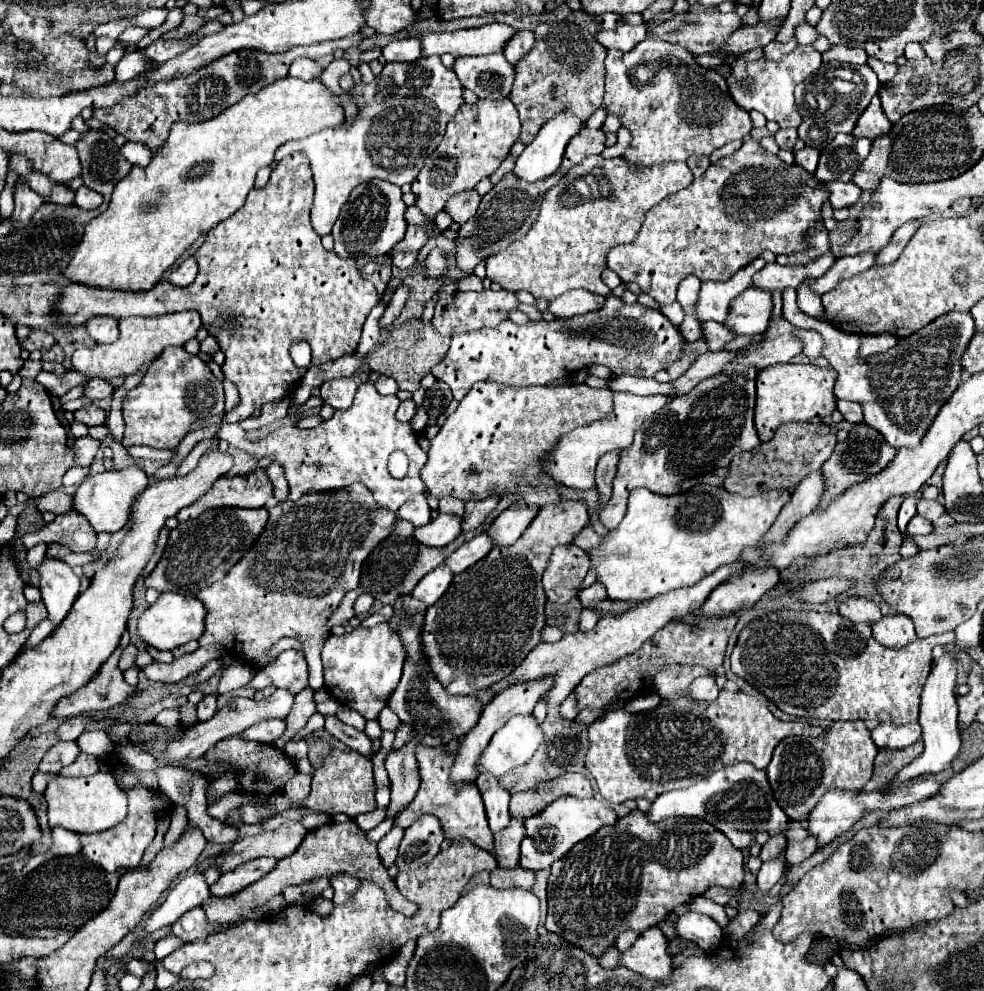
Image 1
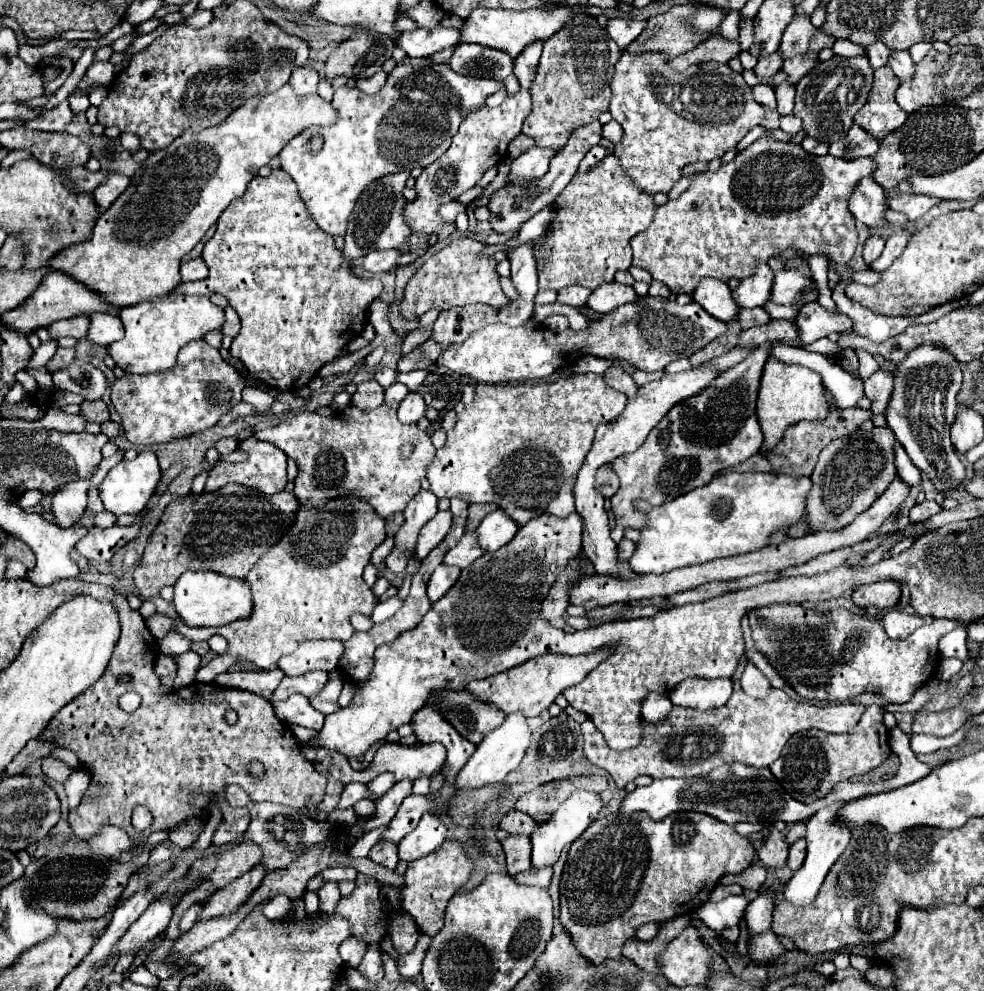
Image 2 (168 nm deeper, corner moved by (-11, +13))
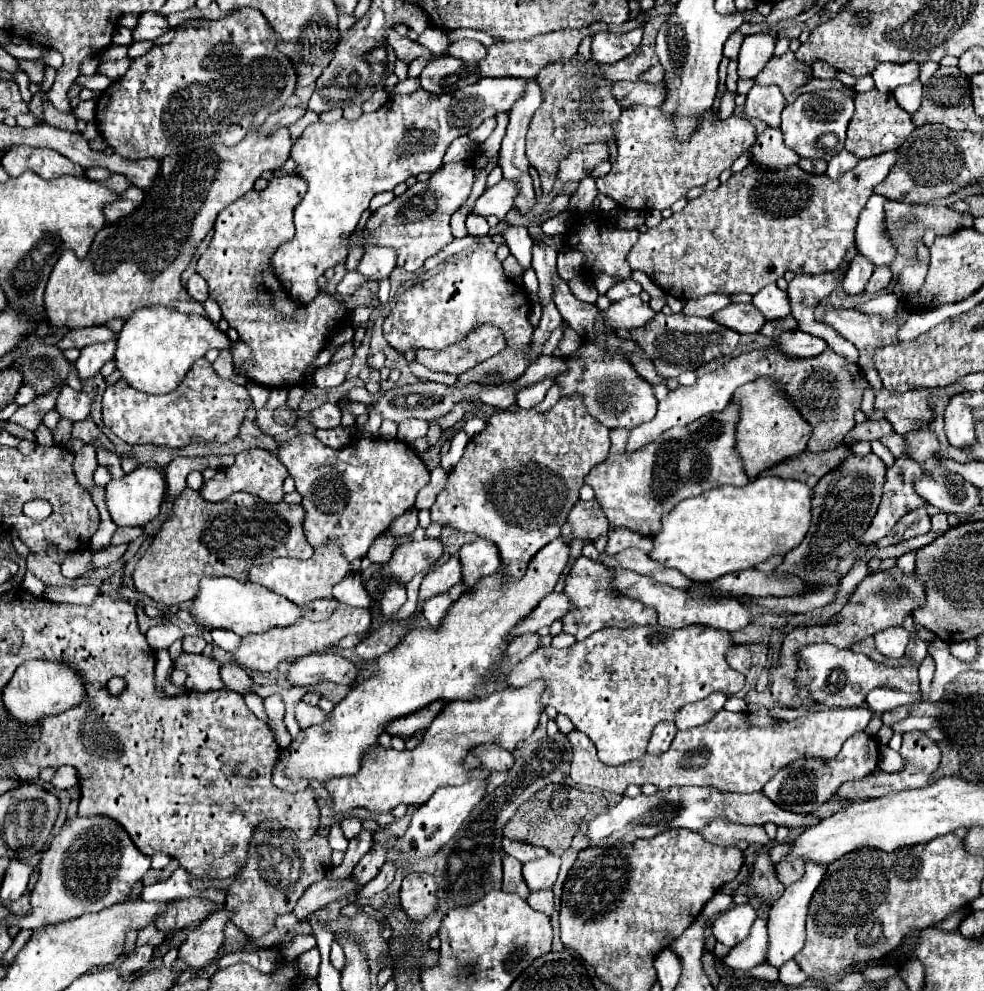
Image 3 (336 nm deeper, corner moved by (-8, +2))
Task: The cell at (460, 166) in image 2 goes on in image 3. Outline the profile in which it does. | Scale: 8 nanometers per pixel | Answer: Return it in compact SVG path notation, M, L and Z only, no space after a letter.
M471 162L445 164L431 176L431 180L409 186L407 192L395 196L393 202L377 208L369 216L363 230L359 230L359 234L357 232L349 234L347 242L359 236L365 252L373 246L389 246L397 252L397 266L405 268L407 272L417 272L421 270L427 258L435 256L449 242L453 242L449 220L467 202L473 182L475 182L475 174Z

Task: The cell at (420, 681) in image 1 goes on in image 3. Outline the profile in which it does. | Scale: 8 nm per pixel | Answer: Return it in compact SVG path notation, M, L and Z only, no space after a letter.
M487 744L487 746L479 746L475 750L475 754L481 758L483 766L489 770L503 770L509 772L513 768L513 754L499 748L497 744Z

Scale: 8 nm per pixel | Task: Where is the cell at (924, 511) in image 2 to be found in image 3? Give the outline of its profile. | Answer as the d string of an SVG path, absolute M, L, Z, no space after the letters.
M925 516L925 518L913 522L913 524L905 530L903 540L909 540L909 538L915 538L915 536L921 536L921 534L925 534L925 532L929 532L929 516Z

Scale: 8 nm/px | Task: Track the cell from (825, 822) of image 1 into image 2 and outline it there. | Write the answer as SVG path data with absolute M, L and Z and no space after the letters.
M836 801L832 805L826 805L824 809L820 809L808 823L808 833L806 833L806 841L808 841L808 855L806 855L806 861L804 865L792 875L792 879L786 883L786 889L784 889L784 899L794 903L794 905L810 905L826 877L826 873L830 871L830 867L836 863L836 859L844 853L844 849L848 847L848 841L852 837L852 827L846 827L840 819L838 819L838 813L840 809L844 807L846 801Z

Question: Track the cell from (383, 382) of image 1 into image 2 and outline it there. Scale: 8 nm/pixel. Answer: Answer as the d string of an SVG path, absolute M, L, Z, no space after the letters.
M388 367L376 371L376 375L374 375L374 379L376 379L382 387L390 387L392 383L396 383L396 377L398 377L398 371L388 369Z

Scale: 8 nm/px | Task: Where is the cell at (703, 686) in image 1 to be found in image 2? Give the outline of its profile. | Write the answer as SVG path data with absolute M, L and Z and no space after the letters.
M688 677L688 681L682 681L672 689L670 699L674 705L692 707L692 709L714 709L722 707L732 695L732 681L730 679L716 679L716 681L704 681L702 677Z

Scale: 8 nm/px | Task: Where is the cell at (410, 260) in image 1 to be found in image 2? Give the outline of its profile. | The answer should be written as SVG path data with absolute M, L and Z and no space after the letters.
M386 249L386 251L374 251L374 253L368 253L364 257L364 267L372 273L382 273L382 271L388 271L388 269L394 269L396 263L398 263L398 257L402 253L398 249Z

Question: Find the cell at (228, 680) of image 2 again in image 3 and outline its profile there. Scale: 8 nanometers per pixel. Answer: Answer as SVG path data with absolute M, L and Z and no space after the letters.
M225 664L221 666L221 680L225 682L225 686L229 690L235 690L239 694L245 694L245 692L251 692L251 684L253 680L249 678L249 674L239 666L239 664Z

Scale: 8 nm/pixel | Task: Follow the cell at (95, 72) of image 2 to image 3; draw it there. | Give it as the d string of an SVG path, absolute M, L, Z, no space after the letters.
M93 100L81 101L79 106L73 110L73 114L77 116L77 118L83 118L85 122L89 122L89 120L93 120L95 118L97 104Z

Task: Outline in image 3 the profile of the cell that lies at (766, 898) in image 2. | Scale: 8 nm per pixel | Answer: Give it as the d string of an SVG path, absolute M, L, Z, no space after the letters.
M757 918L751 928L751 934L723 958L723 964L731 970L747 972L757 964L763 964L765 954L767 954L767 926L765 920Z

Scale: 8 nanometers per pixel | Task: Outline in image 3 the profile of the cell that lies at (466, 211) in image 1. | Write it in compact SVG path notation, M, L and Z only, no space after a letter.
M467 216L467 230L471 236L487 236L489 224L483 216Z

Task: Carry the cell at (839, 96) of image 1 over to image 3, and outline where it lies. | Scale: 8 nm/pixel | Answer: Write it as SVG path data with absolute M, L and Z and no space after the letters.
M819 90L801 94L793 104L785 106L781 132L785 136L785 144L793 148L799 156L811 160L829 162L837 152L843 150L845 130L853 116L853 100L847 98L841 90Z

